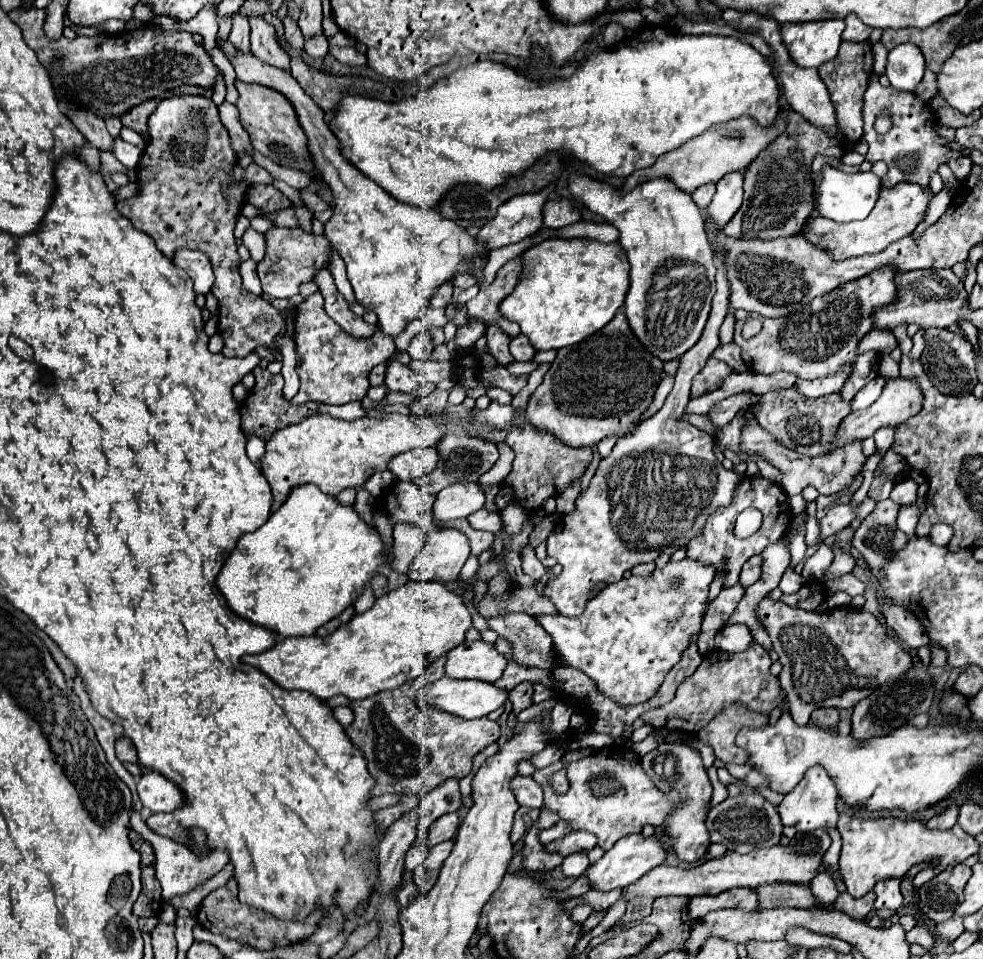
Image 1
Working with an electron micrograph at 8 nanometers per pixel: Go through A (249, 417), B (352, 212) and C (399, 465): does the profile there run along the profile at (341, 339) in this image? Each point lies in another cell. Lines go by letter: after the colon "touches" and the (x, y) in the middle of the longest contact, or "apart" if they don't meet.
A: touches (303, 403)
B: touches (385, 335)
C: apart

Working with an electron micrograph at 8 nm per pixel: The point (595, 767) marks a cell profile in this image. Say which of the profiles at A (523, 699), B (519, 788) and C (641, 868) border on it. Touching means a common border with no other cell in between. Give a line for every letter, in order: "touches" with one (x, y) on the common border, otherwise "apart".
A: apart
B: touches (540, 787)
C: touches (620, 838)

